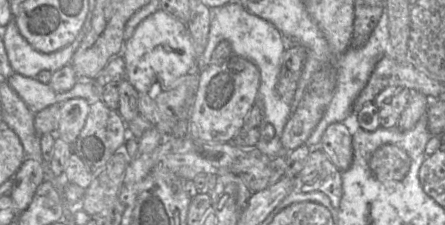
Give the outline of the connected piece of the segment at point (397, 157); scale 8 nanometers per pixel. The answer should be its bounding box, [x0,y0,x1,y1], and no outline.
[369,144,410,181]

